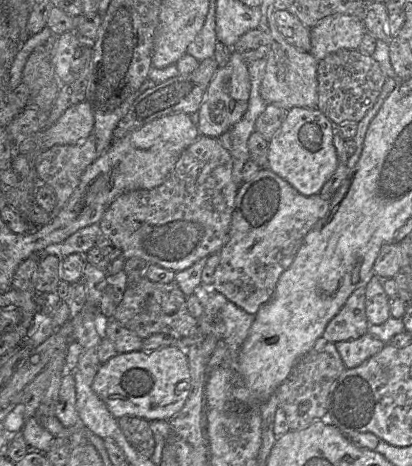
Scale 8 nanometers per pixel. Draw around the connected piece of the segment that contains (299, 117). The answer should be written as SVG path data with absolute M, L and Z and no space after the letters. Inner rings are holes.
M291 108L287 111L279 131L270 141L268 168L302 195L319 194L339 164L333 144L334 127L335 125L317 108Z

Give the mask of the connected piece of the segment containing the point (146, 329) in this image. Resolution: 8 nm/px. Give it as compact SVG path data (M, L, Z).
M143 277L137 286L127 288L112 318L134 332L141 339L148 338L154 334L169 335L175 340L201 335L198 319L189 313L187 297L175 281L162 284L152 282Z

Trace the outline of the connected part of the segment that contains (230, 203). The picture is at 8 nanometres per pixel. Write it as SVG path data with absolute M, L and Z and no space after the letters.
M200 135L180 156L162 185L119 195L99 222L101 232L126 259L140 258L174 272L183 271L204 257L219 253L227 241L240 185L232 176L233 161L218 138Z

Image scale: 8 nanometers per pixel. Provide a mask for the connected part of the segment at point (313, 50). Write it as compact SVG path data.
M344 14L327 16L310 28L309 53L320 61L338 50L358 50L365 33L363 22L355 16Z

